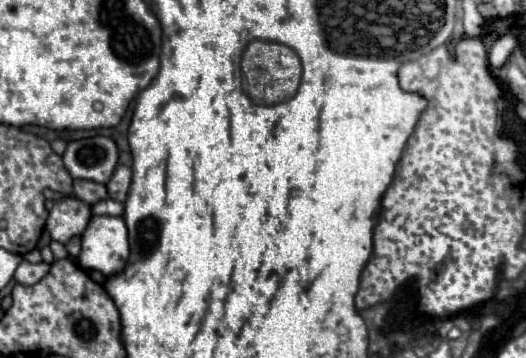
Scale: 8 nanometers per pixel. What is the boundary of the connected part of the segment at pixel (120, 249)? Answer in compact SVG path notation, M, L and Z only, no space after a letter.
M91 215L81 239L83 243L77 263L83 269L91 267L109 277L125 267L129 257L129 241L123 217Z

